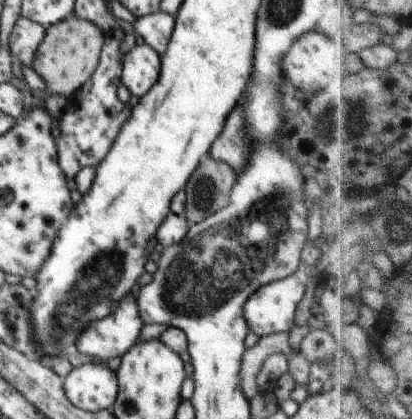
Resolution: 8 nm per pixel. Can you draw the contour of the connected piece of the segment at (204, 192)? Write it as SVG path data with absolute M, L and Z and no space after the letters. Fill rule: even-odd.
M203 161L185 187L186 215L197 224L227 207L237 173L225 162Z

